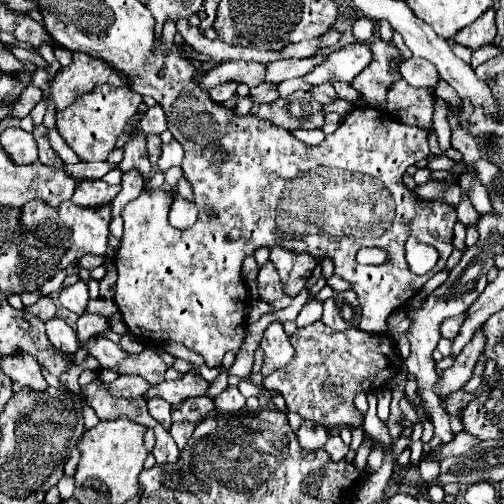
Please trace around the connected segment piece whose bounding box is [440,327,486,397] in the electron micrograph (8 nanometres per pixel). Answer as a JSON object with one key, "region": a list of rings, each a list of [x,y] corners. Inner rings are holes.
{"region":[[[480,327],[474,333],[472,341],[460,351],[460,355],[454,361],[454,365],[450,369],[446,369],[444,375],[440,377],[440,381],[442,381],[440,383],[440,395],[442,397],[446,397],[448,393],[460,389],[462,385],[466,385],[470,381],[474,365],[478,363],[478,357],[482,355],[484,347],[486,347],[486,335],[484,335],[484,329]]]}

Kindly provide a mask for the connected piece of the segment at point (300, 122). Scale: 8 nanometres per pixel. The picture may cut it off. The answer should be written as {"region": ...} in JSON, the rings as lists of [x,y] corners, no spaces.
{"region":[[[294,91],[292,95],[264,103],[258,109],[258,117],[268,119],[288,131],[322,129],[324,115],[324,105],[316,101],[310,91]]]}

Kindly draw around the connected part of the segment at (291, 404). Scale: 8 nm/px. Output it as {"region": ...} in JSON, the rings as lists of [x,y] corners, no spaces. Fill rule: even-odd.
{"region":[[[322,321],[298,329],[290,337],[296,357],[284,369],[278,369],[264,377],[264,387],[278,391],[290,411],[302,419],[332,427],[356,429],[364,423],[364,415],[356,409],[354,397],[358,393],[376,391],[384,387],[402,367],[396,343],[388,335],[374,335],[360,327],[350,327],[344,333],[334,333]],[[394,351],[394,357],[392,357]]]}

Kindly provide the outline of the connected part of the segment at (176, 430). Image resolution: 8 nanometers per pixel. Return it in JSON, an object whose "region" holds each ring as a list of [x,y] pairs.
{"region":[[[172,423],[170,435],[180,449],[184,449],[184,445],[188,443],[188,439],[192,435],[192,429],[194,429],[194,425],[190,425],[190,423]]]}

